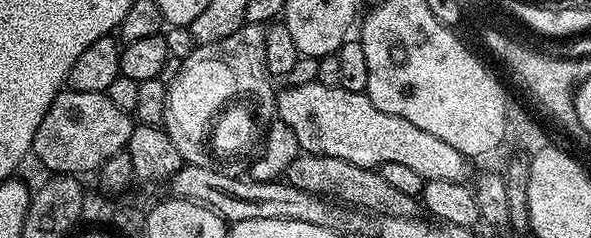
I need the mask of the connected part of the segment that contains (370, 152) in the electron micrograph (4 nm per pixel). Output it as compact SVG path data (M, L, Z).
M318 82L308 85L283 86L277 92L277 118L292 133L296 133L299 148L308 155L323 155L324 157L340 157L340 161L348 161L352 165L380 169L386 163L404 165L420 173L423 181L435 179L436 181L454 181L461 183L467 177L467 156L461 155L448 141L440 141L440 137L432 137L432 133L424 133L412 121L404 121L404 117L392 117L392 113L384 113L384 109L376 109L370 98L364 93L352 93L343 87L329 87Z

